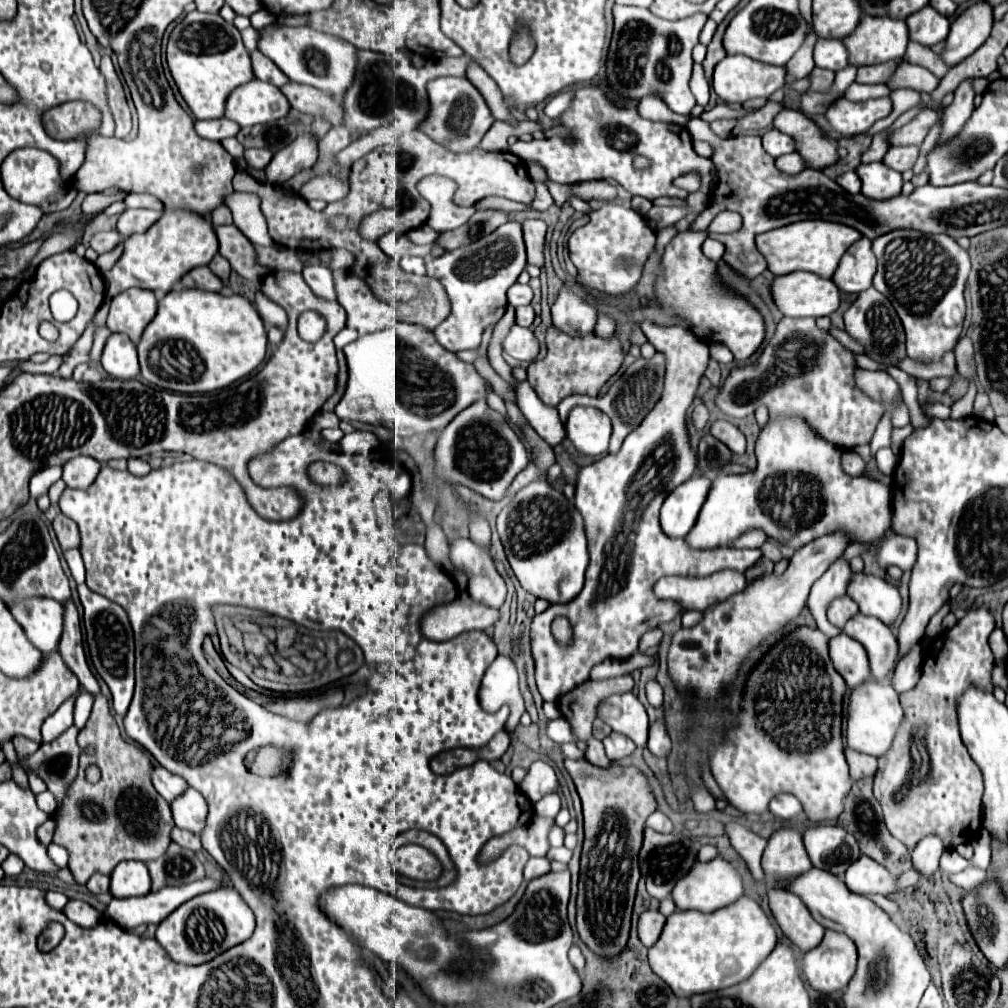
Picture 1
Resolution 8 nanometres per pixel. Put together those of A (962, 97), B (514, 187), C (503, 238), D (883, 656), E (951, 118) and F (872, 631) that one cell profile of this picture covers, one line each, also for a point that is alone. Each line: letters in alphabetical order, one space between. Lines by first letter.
A E
B
C
D F

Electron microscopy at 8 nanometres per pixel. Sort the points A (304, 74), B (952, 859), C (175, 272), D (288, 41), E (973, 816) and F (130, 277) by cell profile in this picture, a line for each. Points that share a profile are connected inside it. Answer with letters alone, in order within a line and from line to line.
A D
B
C F
E

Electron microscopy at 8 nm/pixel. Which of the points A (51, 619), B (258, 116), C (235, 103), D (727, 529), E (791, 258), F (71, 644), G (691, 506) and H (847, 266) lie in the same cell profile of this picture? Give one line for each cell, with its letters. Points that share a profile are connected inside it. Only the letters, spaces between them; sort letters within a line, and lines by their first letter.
A
B C
D
E
F
G
H

